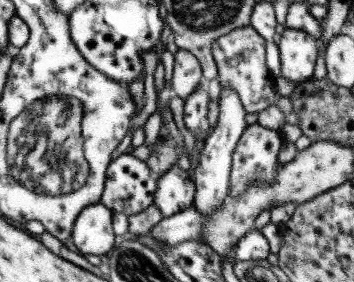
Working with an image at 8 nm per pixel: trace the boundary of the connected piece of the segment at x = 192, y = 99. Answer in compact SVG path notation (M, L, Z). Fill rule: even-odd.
M200 84L194 90L194 93L186 98L183 120L186 128L195 138L199 136L199 138L205 139L207 131L211 129L207 119L209 105L209 93Z

